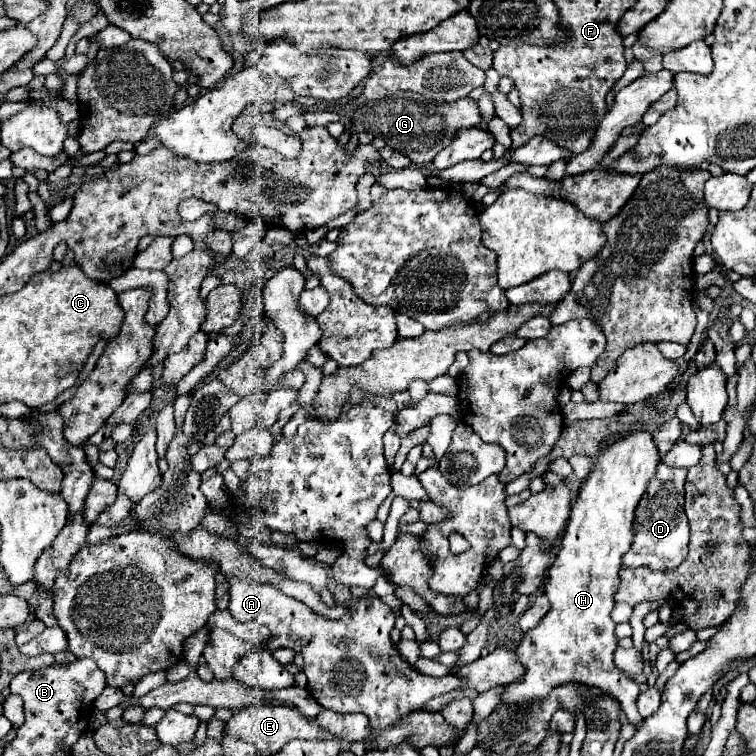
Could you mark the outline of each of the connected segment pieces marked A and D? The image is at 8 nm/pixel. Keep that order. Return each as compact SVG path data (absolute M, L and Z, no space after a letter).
M227 578L227 582L231 596L229 606L226 610L213 612L207 622L209 630L225 630L213 630L209 634L209 644L203 650L203 658L213 670L215 680L233 678L233 666L251 648L263 646L272 653L281 648L295 650L305 658L309 694L329 710L341 714L363 712L371 722L369 742L373 742L379 730L387 730L409 712L421 710L433 696L451 692L463 684L451 674L443 678L425 676L401 658L391 640L395 612L379 598L361 598L343 618L329 620L315 614L303 602L285 596L273 584L261 584L247 578Z
M659 464L655 478L649 482L647 492L643 494L637 512L635 512L635 540L627 556L623 556L623 566L651 566L655 570L677 568L687 556L689 544L689 524L683 512L685 476L677 476L677 470Z

